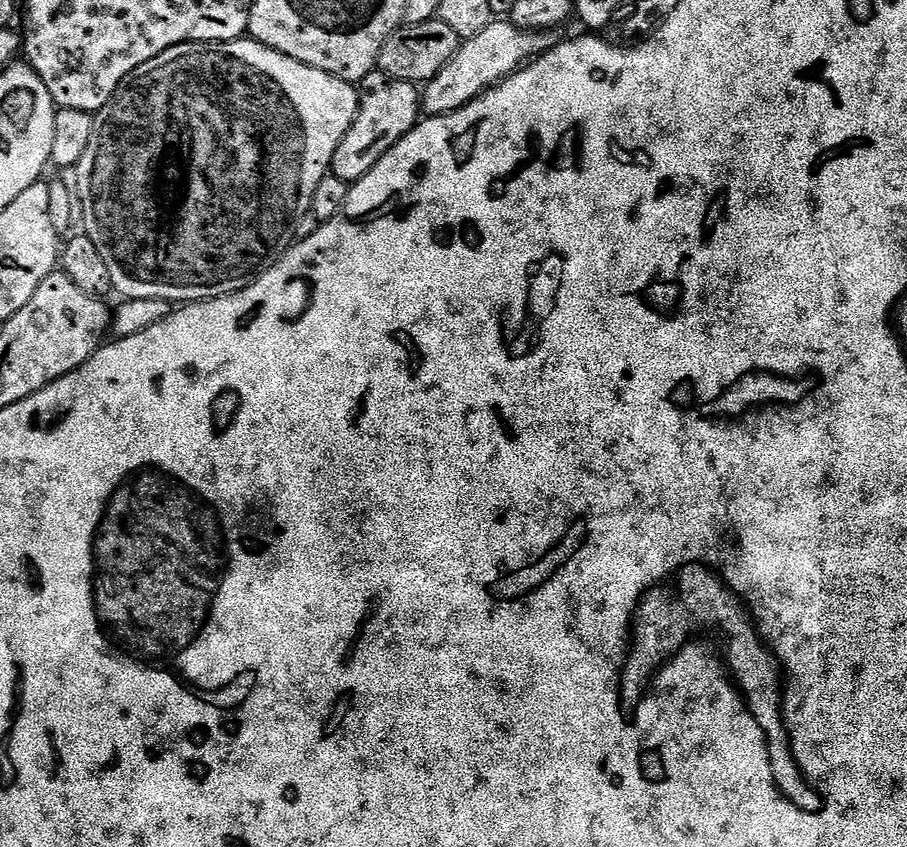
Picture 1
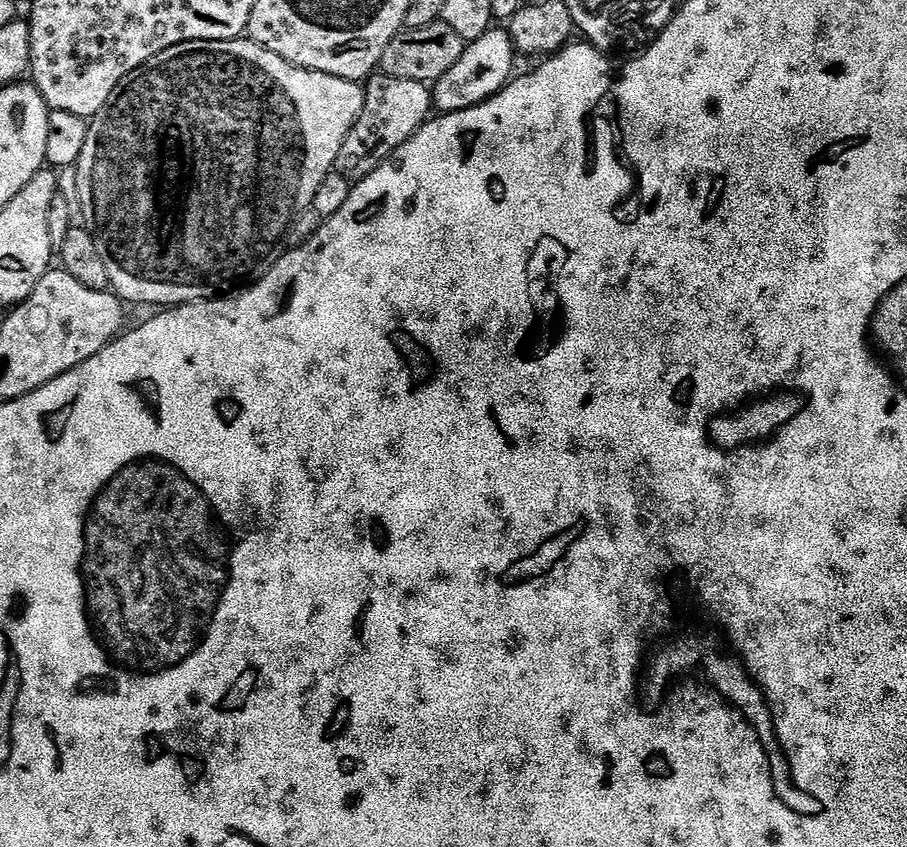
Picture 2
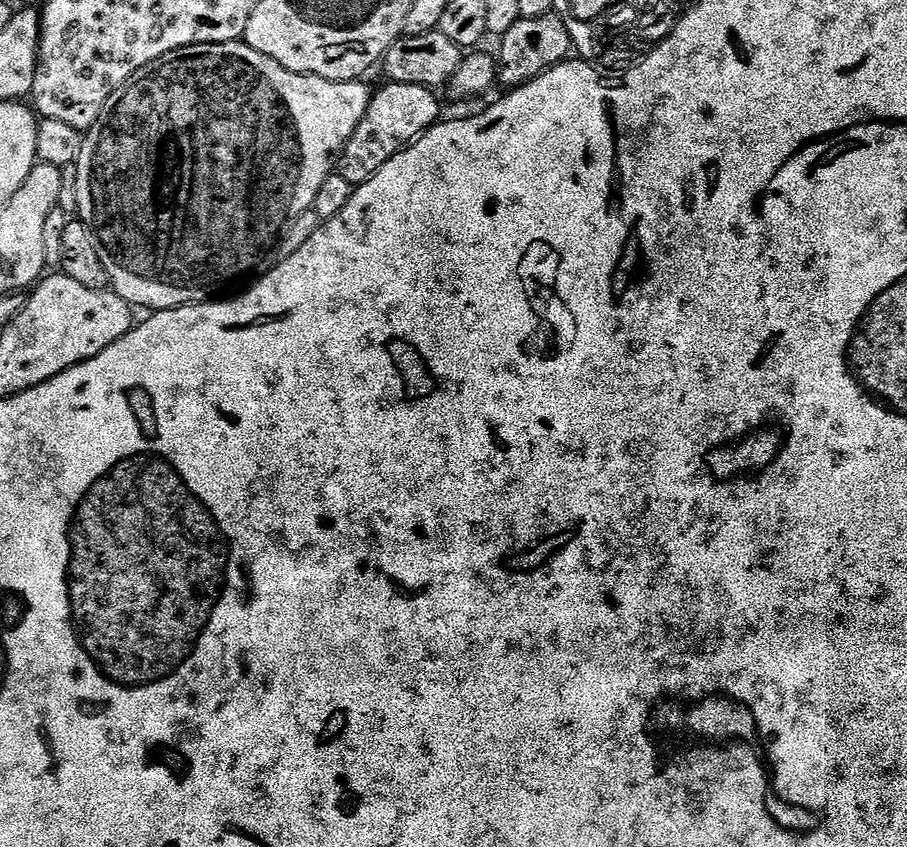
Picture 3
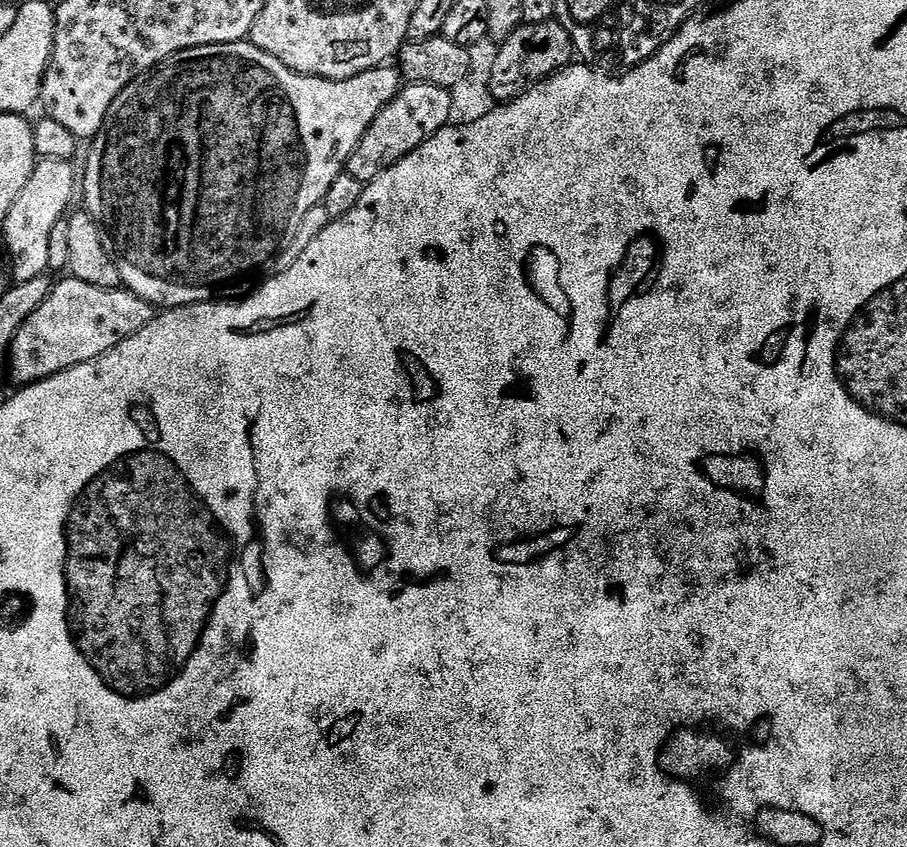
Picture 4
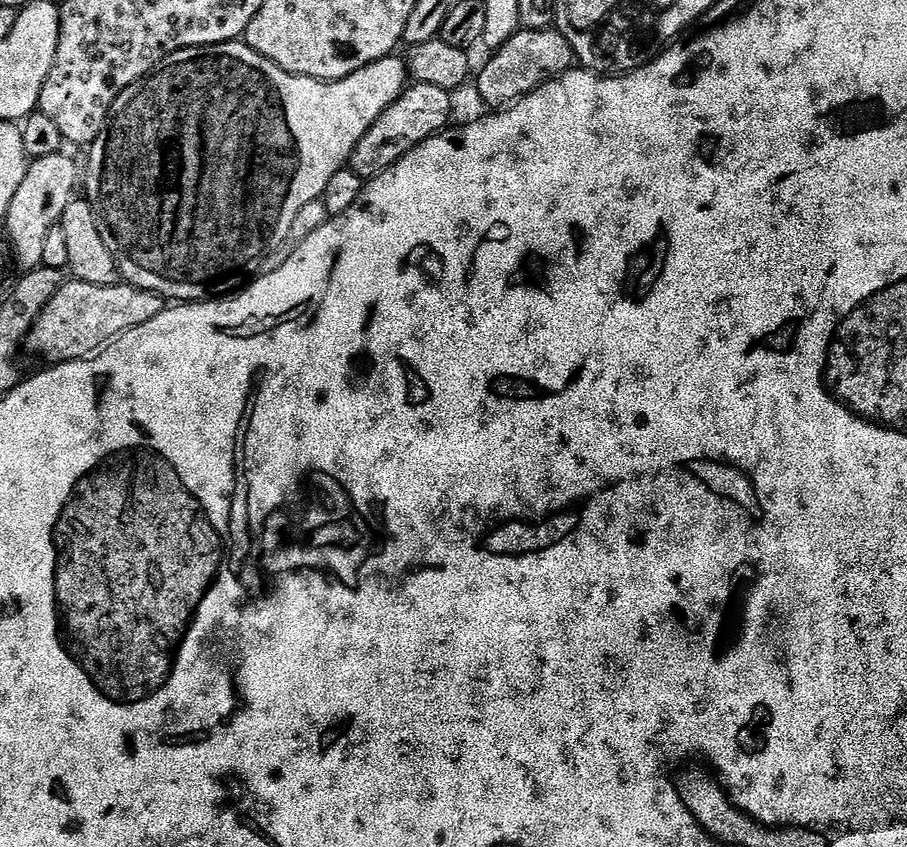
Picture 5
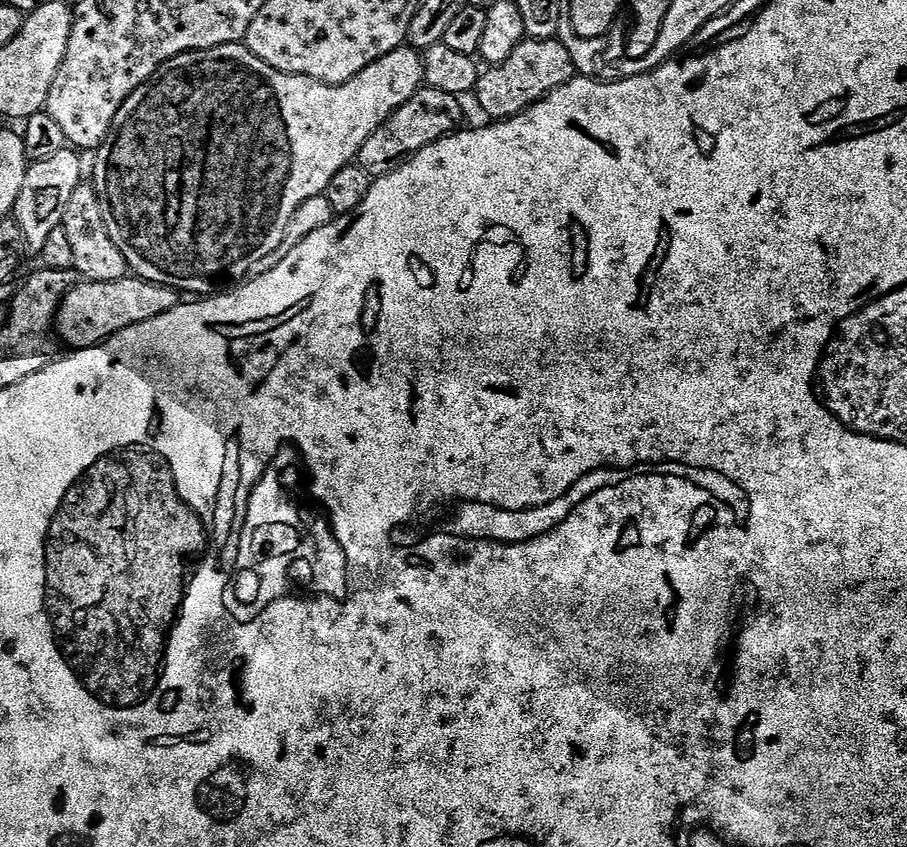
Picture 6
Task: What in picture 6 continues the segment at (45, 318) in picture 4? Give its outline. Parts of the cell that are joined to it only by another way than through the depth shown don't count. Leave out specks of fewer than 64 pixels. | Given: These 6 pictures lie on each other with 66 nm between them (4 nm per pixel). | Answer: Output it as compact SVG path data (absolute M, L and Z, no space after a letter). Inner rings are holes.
M135 274L114 282L78 282L60 302L54 332L61 341L64 339L69 344L69 349L92 348L138 322L174 310L180 303L182 296L176 289L142 280Z

